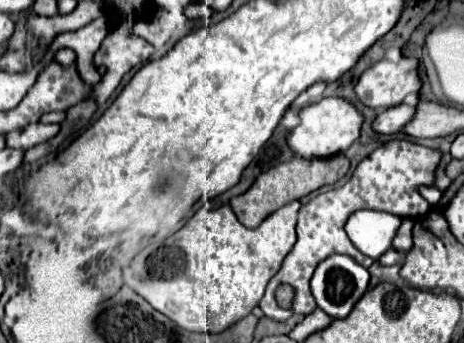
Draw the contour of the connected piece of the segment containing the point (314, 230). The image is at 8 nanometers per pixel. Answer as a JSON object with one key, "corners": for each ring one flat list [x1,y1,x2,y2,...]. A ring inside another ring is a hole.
{"corners":[[392,139,392,141,384,143,382,147,378,147,370,157,366,157,356,167,352,179,342,189,332,189,328,193,320,193,312,201,302,205,300,213,298,213,298,225,296,225,298,241,292,247,292,251,286,255,280,271,270,279,266,293,260,301,260,309,264,311,264,315,274,321,286,321,292,313,302,313,302,315,312,313,316,309,316,303,312,301,312,291,310,291,310,279,312,279,314,267,322,259,326,259,334,253,350,255,360,265,369,268,374,261,360,252,354,253,358,250,352,245,352,241,348,239,348,235,344,231,348,217,358,209,376,209,376,211,386,211,386,213,392,213,398,217,412,217,412,219,426,215,430,211,430,203,426,199,422,199,422,195,418,193,416,187,434,183,434,169,440,161,440,155,442,155,440,149,436,151,436,149,406,141,406,139],[282,283,290,283,296,289,294,305,290,311,282,309,276,303,276,287]]}

